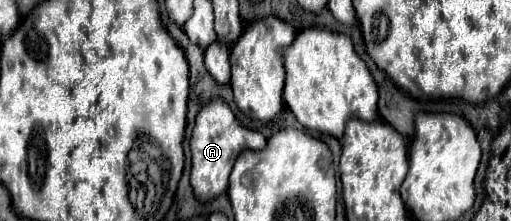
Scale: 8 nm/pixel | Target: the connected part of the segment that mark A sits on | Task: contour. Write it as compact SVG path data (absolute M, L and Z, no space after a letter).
M212 100L210 104L202 106L202 110L196 116L196 126L190 140L192 150L192 172L190 172L190 186L194 190L194 196L200 202L214 200L228 188L228 176L234 166L234 160L242 150L260 150L266 146L266 138L256 132L244 128L236 116L232 114L230 106L224 100Z

